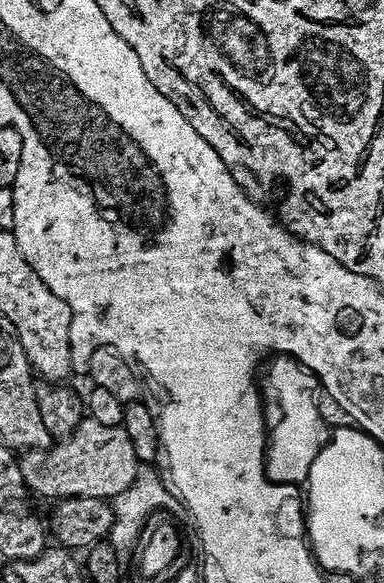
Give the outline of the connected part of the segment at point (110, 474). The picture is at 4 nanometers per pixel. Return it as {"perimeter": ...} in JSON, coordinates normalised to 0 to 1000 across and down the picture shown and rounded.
{"perimeter":[[[219,717],[190,738],[180,751],[135,760],[120,772],[70,772],[47,784],[55,820],[83,846],[102,851],[125,851],[133,861],[177,858],[193,851],[211,854],[263,854],[279,858],[315,847],[349,827],[362,811],[367,794],[346,775],[346,763],[328,738],[315,731],[263,731],[263,724]]]}

